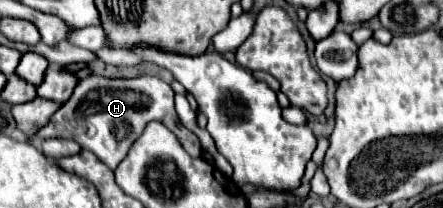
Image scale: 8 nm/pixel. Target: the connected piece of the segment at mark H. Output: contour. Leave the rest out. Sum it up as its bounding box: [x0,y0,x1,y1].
[35,76,201,170]

